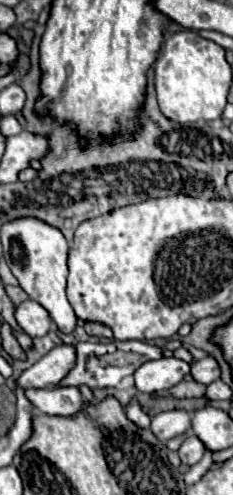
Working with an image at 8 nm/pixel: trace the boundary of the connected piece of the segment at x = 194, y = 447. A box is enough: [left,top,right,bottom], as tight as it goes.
[178,435,206,467]

